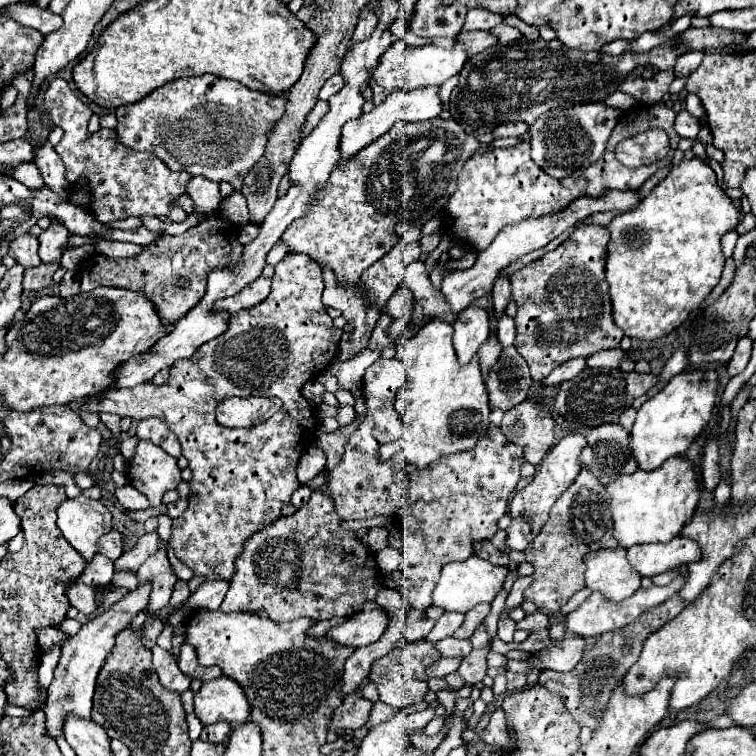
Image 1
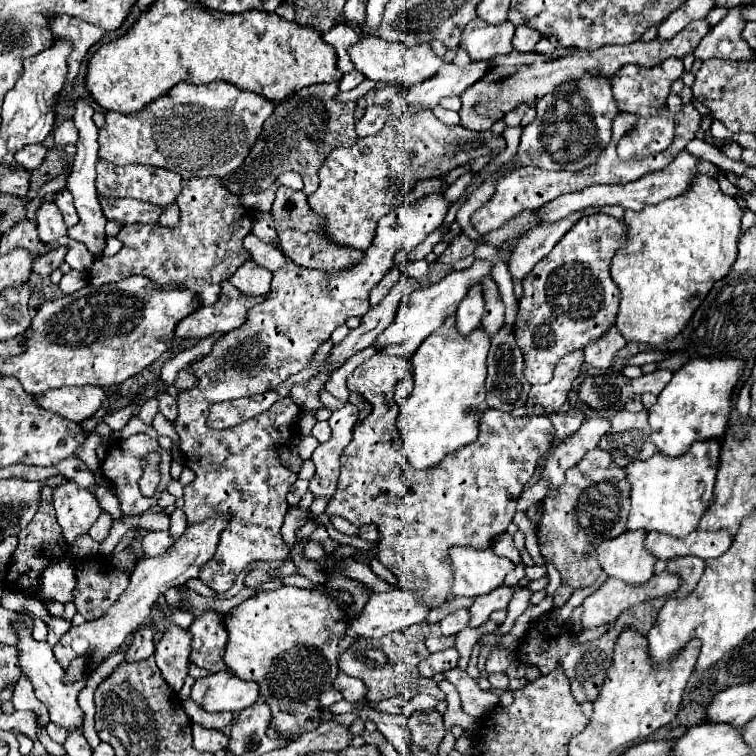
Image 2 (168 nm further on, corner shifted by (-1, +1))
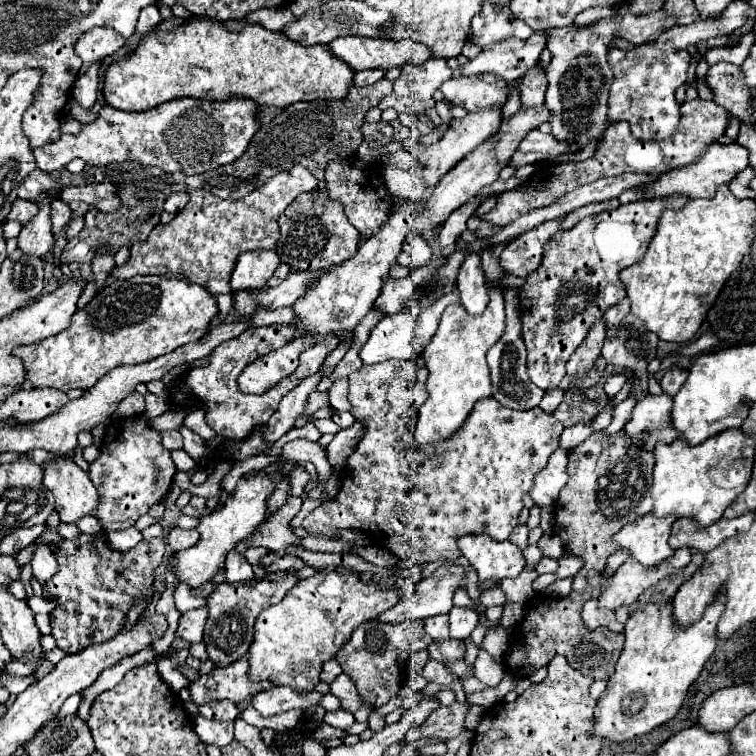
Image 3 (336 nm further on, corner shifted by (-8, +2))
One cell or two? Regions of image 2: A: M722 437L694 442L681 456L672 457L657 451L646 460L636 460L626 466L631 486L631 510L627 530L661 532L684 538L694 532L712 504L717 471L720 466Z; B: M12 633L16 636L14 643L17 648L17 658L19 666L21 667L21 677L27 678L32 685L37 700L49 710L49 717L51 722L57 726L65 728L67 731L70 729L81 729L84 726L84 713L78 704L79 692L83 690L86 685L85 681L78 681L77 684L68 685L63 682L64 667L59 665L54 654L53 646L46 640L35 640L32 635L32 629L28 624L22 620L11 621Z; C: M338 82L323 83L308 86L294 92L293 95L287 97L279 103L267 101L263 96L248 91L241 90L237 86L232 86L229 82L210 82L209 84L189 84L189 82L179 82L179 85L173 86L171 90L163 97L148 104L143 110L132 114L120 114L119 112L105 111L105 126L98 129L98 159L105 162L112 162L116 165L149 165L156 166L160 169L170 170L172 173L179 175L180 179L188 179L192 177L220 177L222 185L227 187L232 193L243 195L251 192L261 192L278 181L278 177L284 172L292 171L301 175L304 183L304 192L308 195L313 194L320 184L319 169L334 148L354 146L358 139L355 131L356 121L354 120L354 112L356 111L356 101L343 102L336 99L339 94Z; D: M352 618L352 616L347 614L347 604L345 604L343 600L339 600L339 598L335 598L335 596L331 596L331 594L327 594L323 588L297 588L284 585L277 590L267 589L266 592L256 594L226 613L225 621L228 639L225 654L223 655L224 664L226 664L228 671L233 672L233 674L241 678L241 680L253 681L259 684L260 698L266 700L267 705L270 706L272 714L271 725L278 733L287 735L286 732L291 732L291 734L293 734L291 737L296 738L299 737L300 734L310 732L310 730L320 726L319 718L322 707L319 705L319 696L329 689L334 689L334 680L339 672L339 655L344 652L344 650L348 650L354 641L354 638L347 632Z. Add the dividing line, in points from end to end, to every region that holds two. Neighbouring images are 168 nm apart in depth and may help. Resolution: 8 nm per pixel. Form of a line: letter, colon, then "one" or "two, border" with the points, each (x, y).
A: one
B: one
C: two, border (275, 104), (271, 113), (262, 123), (258, 136), (242, 163), (231, 173), (220, 177)
D: one

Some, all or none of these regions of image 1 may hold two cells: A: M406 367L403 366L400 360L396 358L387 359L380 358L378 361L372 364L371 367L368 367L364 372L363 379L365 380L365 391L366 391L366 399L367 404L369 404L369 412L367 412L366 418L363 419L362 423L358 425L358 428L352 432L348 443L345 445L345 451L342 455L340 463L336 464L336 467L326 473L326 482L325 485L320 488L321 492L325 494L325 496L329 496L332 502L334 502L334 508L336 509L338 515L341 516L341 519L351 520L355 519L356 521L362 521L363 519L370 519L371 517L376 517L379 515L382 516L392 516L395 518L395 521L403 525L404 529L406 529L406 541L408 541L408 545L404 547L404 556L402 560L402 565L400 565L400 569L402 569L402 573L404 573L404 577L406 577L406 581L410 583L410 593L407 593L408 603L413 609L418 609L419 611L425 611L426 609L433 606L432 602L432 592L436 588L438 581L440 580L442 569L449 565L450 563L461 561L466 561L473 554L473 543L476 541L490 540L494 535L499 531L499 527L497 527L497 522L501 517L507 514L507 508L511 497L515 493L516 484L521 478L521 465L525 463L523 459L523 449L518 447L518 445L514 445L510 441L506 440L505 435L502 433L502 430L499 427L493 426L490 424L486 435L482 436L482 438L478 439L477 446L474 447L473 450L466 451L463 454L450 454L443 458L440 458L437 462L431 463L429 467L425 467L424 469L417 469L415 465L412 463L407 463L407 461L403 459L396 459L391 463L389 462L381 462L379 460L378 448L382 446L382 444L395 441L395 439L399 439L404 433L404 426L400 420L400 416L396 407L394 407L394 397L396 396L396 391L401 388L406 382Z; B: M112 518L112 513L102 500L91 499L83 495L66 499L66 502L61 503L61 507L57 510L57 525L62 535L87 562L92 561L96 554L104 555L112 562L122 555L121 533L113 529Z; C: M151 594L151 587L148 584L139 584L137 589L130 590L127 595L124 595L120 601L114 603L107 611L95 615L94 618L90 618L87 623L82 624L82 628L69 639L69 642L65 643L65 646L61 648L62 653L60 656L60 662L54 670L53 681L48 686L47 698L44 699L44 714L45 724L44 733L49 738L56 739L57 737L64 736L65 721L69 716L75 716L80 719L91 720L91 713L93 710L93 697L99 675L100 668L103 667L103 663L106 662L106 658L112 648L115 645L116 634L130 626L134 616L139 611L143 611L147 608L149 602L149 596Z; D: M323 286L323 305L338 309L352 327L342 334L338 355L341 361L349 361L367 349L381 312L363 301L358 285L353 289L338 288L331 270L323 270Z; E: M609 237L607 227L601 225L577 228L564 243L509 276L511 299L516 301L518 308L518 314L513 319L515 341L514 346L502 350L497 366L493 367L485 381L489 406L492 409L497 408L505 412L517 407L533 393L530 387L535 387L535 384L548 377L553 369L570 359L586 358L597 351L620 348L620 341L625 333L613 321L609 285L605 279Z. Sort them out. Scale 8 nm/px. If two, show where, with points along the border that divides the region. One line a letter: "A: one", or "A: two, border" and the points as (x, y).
A: one
B: two, border (113, 530), (106, 533), (98, 542), (99, 553)
C: one
D: one
E: two, border (514, 345), (514, 348), (527, 364), (530, 378), (535, 383)

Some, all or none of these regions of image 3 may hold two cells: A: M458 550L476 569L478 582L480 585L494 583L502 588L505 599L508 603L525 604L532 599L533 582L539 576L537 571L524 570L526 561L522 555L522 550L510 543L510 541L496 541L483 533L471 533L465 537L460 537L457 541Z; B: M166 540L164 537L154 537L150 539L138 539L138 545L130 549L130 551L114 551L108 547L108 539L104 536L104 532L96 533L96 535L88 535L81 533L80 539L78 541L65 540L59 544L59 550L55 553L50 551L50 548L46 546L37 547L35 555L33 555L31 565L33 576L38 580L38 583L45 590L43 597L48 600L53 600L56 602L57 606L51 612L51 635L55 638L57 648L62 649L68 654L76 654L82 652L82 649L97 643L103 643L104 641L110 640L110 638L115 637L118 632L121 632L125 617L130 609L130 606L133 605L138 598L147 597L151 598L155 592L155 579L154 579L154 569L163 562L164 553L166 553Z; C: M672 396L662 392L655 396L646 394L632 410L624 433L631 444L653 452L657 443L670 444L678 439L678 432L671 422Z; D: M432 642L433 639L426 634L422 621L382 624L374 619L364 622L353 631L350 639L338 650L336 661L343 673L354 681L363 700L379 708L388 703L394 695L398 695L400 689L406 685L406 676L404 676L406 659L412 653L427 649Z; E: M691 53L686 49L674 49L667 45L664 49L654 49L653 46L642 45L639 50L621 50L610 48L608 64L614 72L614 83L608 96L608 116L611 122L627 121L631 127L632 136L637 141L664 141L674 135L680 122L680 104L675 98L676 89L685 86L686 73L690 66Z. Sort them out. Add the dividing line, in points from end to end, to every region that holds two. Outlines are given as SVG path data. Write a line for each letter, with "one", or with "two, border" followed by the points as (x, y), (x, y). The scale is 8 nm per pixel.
A: two, border (523, 570), (516, 576), (500, 579), (496, 583)
B: two, border (55, 553), (58, 570), (46, 582), (45, 590)
C: one
D: one
E: one

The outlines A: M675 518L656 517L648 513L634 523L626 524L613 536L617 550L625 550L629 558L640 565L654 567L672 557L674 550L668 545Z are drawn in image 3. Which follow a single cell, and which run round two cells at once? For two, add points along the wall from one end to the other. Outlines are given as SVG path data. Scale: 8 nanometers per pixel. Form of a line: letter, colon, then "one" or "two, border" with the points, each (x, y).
A: one

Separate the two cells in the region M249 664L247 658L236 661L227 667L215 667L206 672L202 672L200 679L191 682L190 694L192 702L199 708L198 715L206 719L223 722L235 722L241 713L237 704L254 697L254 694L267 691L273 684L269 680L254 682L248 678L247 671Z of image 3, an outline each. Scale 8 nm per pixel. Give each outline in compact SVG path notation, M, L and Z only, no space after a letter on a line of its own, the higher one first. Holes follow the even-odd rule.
M247 658L236 661L227 667L215 667L202 672L200 679L191 682L190 694L197 707L211 701L229 700L242 703L254 694L267 691L273 684L269 680L254 682L248 678Z
M229 700L211 701L198 708L198 715L201 717L223 722L235 722L241 713L237 704Z

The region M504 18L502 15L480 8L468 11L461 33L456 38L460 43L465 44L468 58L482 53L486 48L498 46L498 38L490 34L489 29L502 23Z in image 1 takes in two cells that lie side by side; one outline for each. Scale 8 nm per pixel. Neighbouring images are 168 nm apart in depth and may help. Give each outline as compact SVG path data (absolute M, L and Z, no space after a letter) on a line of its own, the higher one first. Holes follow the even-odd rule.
M475 8L469 10L468 14L466 14L465 23L463 23L461 32L474 30L487 31L493 29L495 25L502 23L504 18L502 15Z
M474 30L474 31L463 31L459 33L456 38L460 43L465 44L468 58L482 53L486 48L493 48L498 46L498 38L490 34L490 30Z

